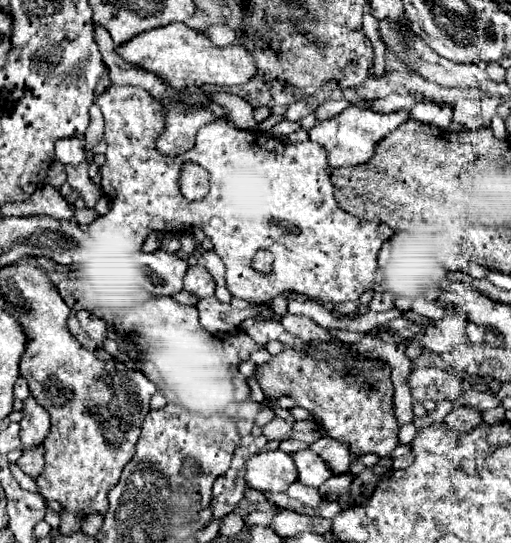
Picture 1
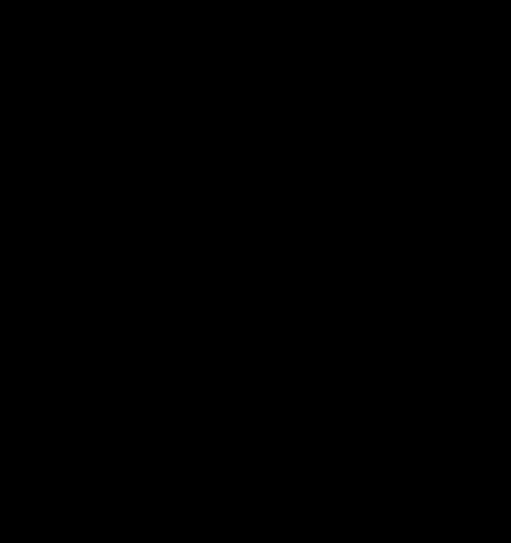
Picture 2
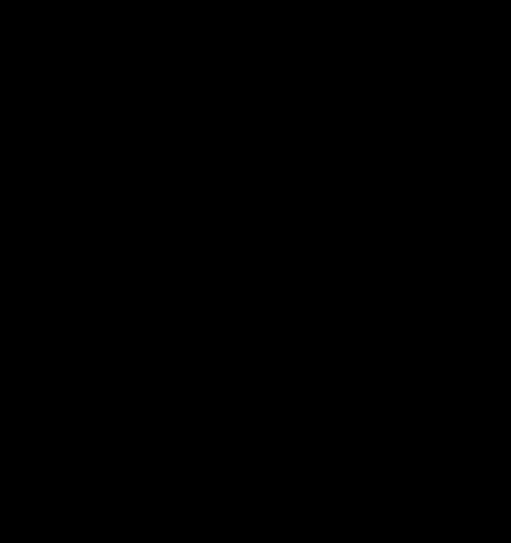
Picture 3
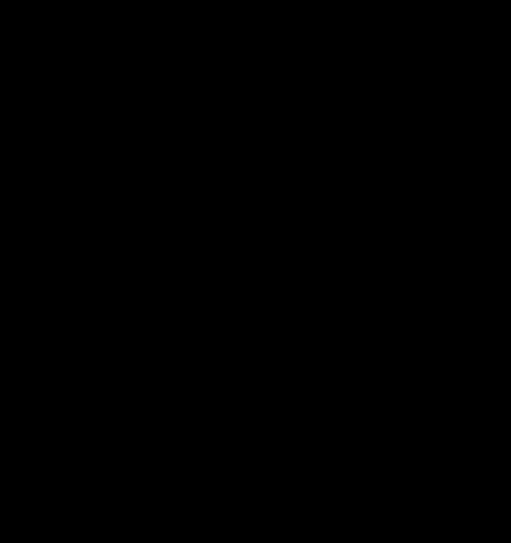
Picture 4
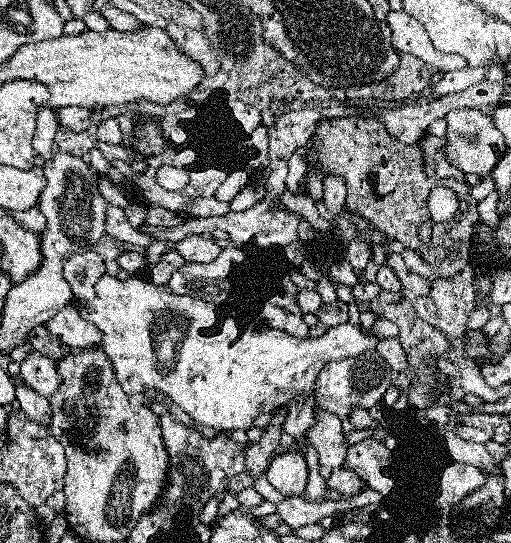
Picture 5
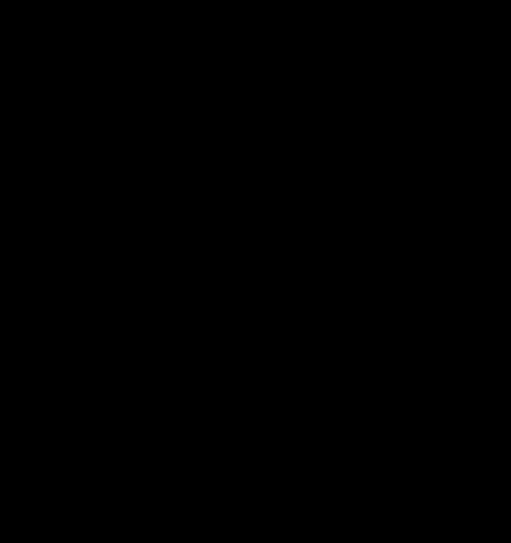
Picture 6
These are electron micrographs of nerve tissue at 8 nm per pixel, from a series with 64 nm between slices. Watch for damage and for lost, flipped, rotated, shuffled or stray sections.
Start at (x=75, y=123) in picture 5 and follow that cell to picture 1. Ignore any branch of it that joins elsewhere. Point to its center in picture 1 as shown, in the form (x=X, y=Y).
(x=68, y=152)

